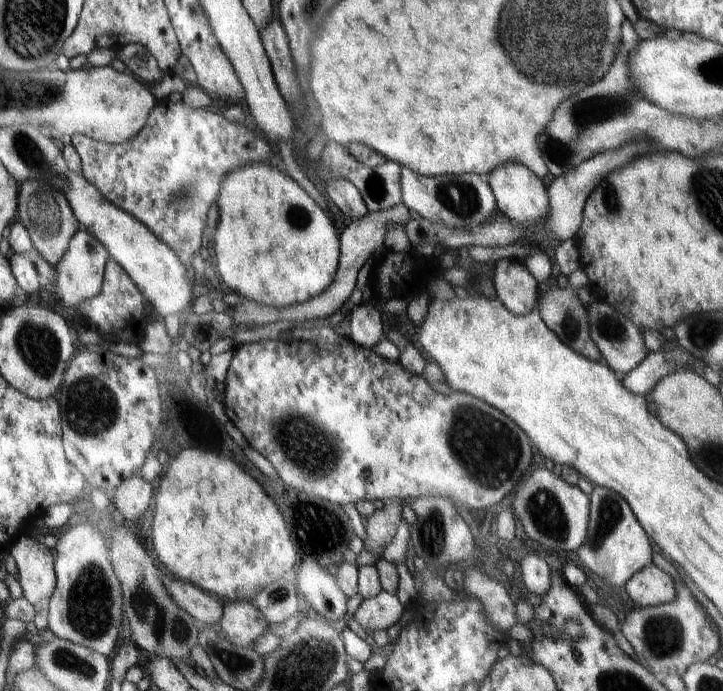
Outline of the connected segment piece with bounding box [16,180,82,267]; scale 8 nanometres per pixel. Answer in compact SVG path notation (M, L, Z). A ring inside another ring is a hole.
M32 180L19 185L16 217L29 232L30 240L39 255L53 267L57 266L66 254L70 239L74 238L74 234L82 228L78 220L74 218L70 204L66 202L66 197L62 196L62 192L58 192L50 184L40 183L35 186Z

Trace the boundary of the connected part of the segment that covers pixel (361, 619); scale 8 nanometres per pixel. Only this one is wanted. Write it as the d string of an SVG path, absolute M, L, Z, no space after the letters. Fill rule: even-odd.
M382 590L376 596L366 598L346 619L346 624L355 621L366 632L388 630L402 616L405 608L395 594Z

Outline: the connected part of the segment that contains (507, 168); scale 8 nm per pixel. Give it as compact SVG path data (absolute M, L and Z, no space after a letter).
M502 164L494 168L494 172L488 174L487 182L496 198L500 216L512 220L514 224L520 224L524 230L530 228L531 224L542 226L542 220L550 216L547 188L542 183L542 179L528 168L524 168L522 164Z

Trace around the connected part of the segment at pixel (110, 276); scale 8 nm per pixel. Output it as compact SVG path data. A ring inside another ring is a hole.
M109 258L106 262L102 290L98 293L98 296L90 298L90 300L84 300L79 308L81 314L96 326L97 332L103 338L122 340L134 345L139 343L139 338L144 333L151 311L150 305L146 302L146 298L142 296L142 292L138 290L138 286L130 280L130 276L112 258Z

